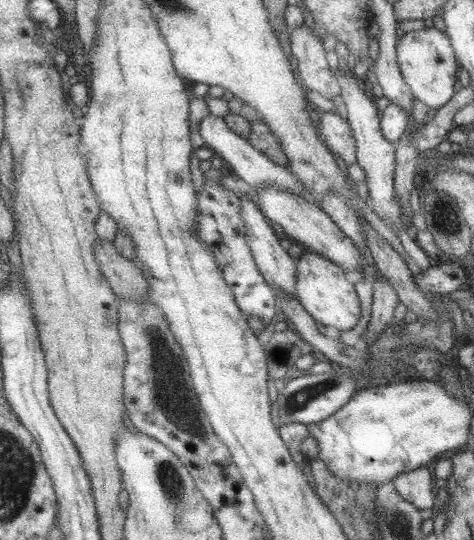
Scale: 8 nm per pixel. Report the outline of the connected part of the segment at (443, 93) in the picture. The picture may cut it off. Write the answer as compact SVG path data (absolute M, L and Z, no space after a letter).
M433 27L405 32L397 40L395 51L399 71L415 99L424 103L428 108L436 109L450 100L453 95L455 69L457 69L458 63L445 33Z

